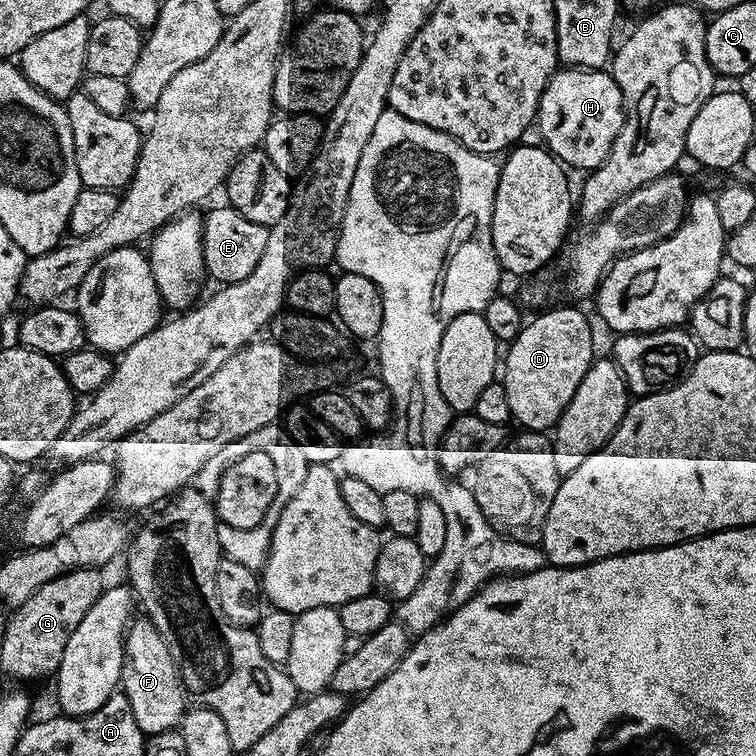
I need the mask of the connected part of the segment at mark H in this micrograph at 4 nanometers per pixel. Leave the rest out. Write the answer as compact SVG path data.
M561 67L553 72L548 80L546 90L542 90L542 98L538 102L535 127L540 127L543 147L547 148L561 164L572 168L588 168L595 170L606 162L618 134L626 119L624 95L618 82L608 70L589 70L586 68Z

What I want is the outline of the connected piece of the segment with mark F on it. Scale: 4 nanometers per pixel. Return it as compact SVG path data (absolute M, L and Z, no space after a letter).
M147 618L133 619L124 633L124 661L120 675L120 688L130 702L134 722L144 731L145 737L179 729L186 711L186 689L180 680L174 658L162 642L162 634Z

